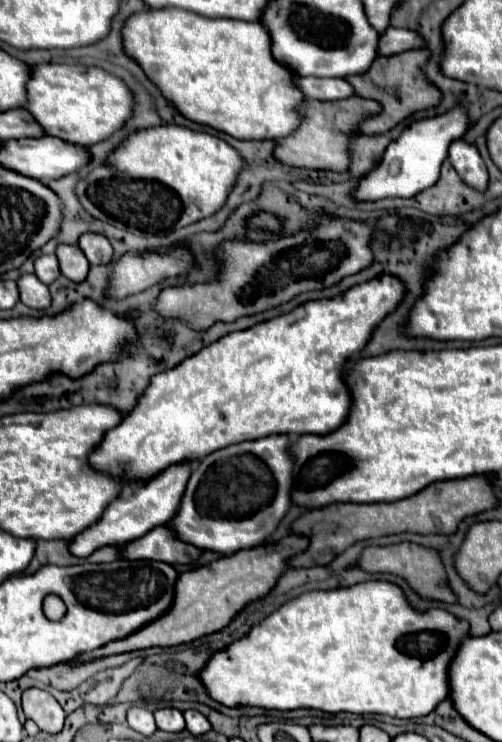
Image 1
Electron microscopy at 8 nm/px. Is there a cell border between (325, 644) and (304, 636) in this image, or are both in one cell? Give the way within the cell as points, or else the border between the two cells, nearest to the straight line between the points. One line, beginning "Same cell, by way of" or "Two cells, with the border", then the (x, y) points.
Same cell, by way of (314, 640)

